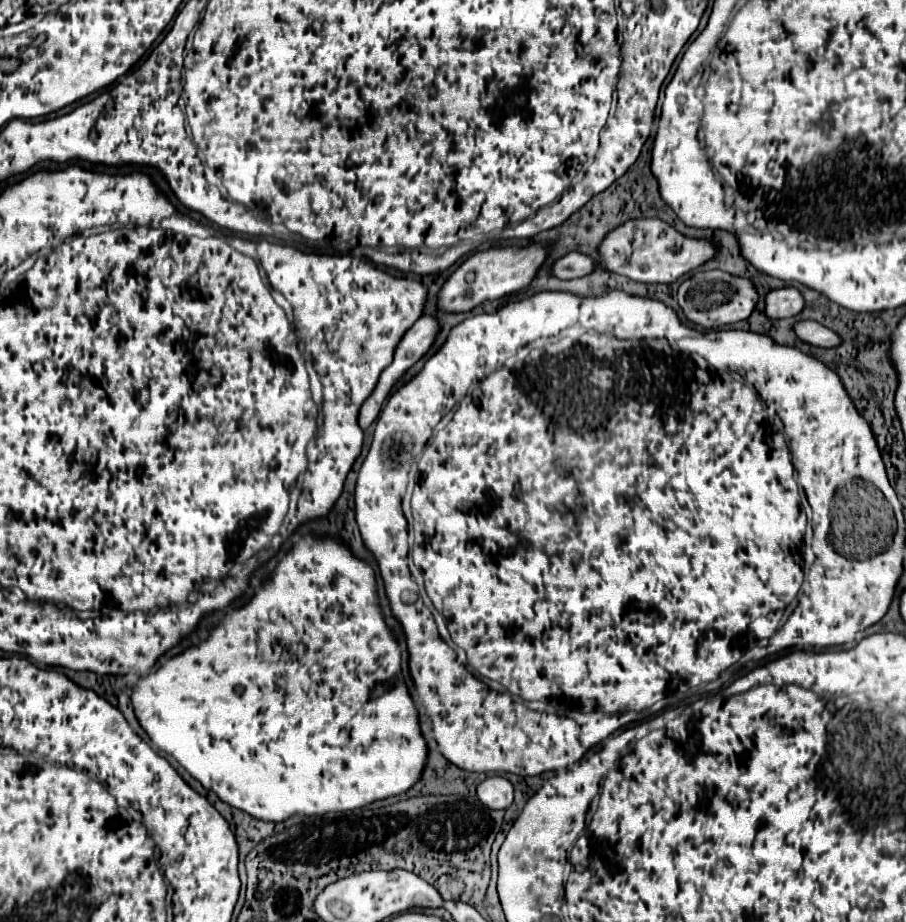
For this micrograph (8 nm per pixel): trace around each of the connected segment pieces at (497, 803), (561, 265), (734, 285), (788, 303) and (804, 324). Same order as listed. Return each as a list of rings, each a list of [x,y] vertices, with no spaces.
[[[491,776],[479,784],[477,796],[487,808],[509,808],[513,802],[513,784],[503,776]]]
[[[571,252],[563,258],[557,258],[551,266],[551,276],[559,278],[559,280],[573,280],[573,278],[581,278],[589,272],[595,270],[595,262],[591,256],[579,254],[579,252]]]
[[[721,270],[695,272],[691,278],[687,278],[679,286],[677,298],[679,298],[679,306],[685,314],[685,318],[701,328],[719,328],[719,326],[727,326],[727,324],[745,320],[745,318],[749,318],[749,314],[753,312],[753,308],[757,304],[757,292],[755,292],[755,286],[751,284],[751,280],[733,276],[733,274],[727,274]]]
[[[795,288],[769,290],[765,296],[765,314],[771,320],[791,318],[803,310],[803,296]]]
[[[801,320],[801,322],[795,322],[793,324],[793,332],[799,340],[803,342],[809,342],[813,346],[823,346],[823,348],[831,348],[831,346],[837,346],[841,342],[841,338],[831,332],[829,328],[821,326],[819,322],[813,322],[813,320]]]

